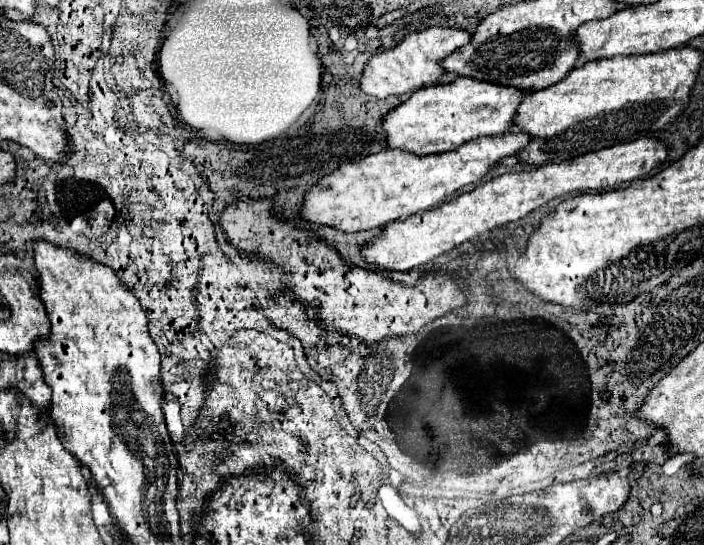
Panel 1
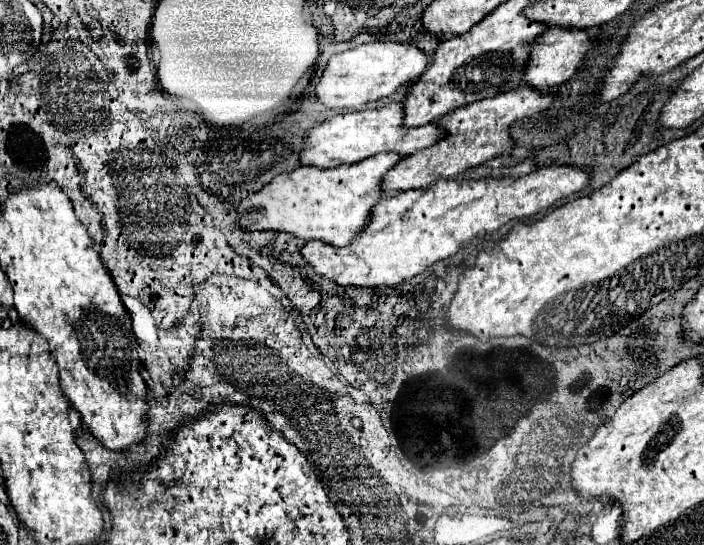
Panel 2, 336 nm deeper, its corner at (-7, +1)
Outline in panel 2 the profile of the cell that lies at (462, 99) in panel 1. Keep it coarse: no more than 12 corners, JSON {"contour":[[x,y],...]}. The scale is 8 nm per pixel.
{"contour":[[404,105],[336,115],[306,133],[304,165],[412,155],[446,137],[404,125]]}

